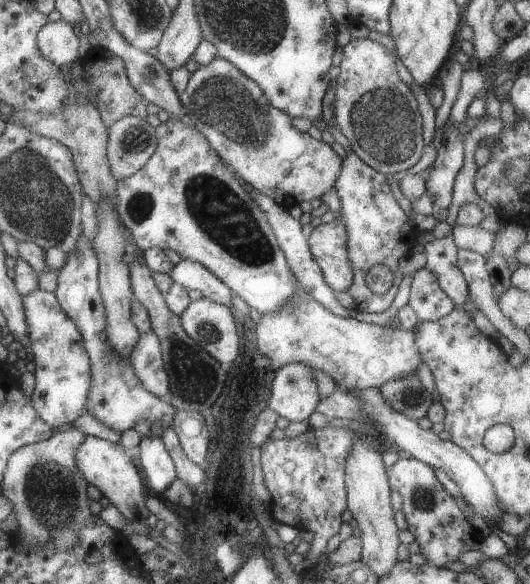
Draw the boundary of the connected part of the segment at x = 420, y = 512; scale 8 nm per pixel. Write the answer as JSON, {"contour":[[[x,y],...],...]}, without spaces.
{"contour":[[[410,457],[399,459],[386,467],[391,492],[398,492],[403,500],[403,512],[408,522],[407,530],[420,544],[420,554],[428,560],[429,566],[447,568],[445,565],[458,561],[458,555],[469,551],[469,546],[477,539],[477,534],[446,489],[436,478],[435,470],[426,463]]]}

